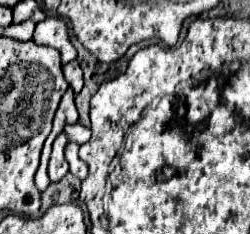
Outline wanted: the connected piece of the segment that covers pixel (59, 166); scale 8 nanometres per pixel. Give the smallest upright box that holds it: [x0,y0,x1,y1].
[48,132,68,182]

